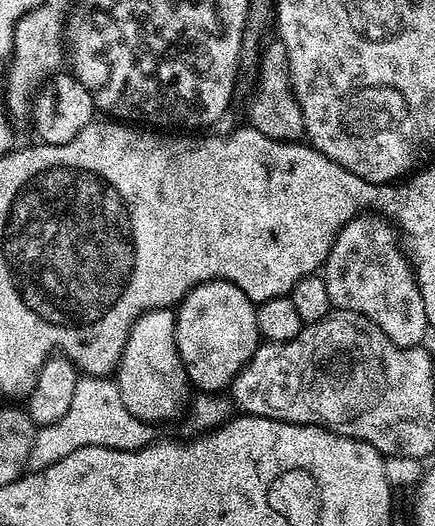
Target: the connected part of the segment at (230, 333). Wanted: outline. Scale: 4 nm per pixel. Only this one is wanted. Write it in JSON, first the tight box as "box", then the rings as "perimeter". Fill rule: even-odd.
{"box":[176,280,259,393],"perimeter":[[[209,280],[195,286],[176,309],[177,349],[190,385],[202,393],[228,389],[243,366],[255,354],[259,343],[254,301],[226,280]]]}

